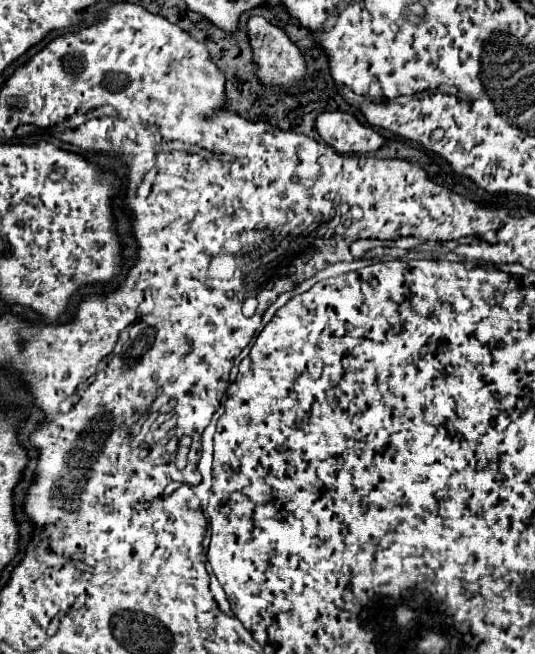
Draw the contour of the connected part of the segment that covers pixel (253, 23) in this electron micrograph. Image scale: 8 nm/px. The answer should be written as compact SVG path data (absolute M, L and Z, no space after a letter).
M251 17L247 27L249 27L251 49L255 55L255 65L259 67L257 69L259 79L263 79L263 83L267 83L267 85L285 85L285 87L301 83L305 77L305 59L303 59L299 47L281 29L277 29L263 17Z

